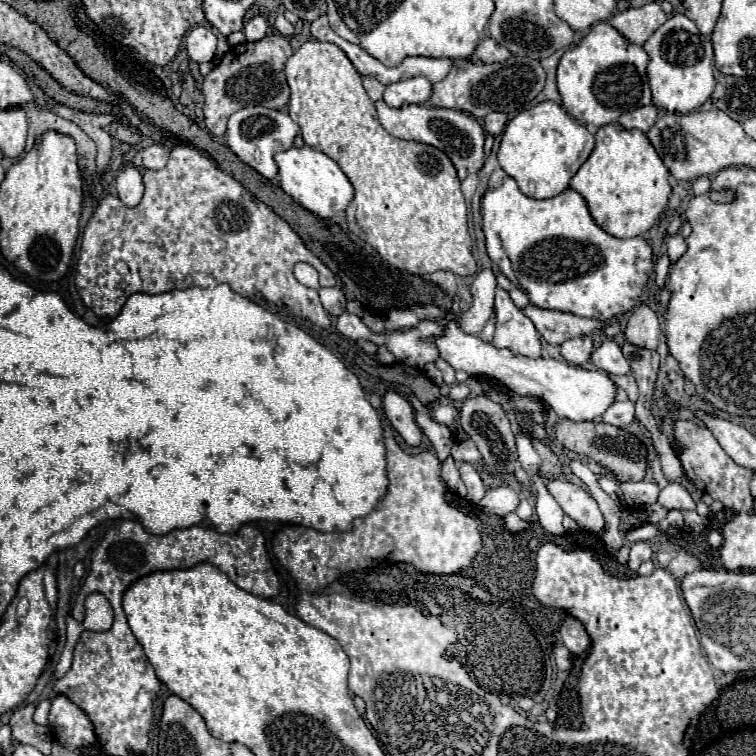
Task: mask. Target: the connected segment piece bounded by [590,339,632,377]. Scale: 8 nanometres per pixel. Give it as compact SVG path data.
M610 339L602 341L602 345L600 345L598 349L594 349L590 361L592 361L598 369L606 371L606 373L612 375L612 377L614 377L614 375L630 375L630 373L632 373L632 371L630 371L630 365L628 365L628 361L626 361L626 357L624 357L622 351L620 351L620 345L618 345L616 341L610 341Z

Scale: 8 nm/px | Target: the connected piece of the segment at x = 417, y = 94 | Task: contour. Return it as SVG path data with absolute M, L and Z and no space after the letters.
M412 77L406 81L398 81L386 87L384 101L390 107L402 107L402 105L422 105L428 103L432 95L432 83L424 77Z

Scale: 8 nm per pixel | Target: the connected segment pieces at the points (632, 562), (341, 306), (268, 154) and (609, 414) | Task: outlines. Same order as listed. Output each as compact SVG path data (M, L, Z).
M640 541L630 550L628 567L636 572L640 563L642 563L642 561L648 561L650 557L652 557L652 549L650 549L650 545L648 545L648 542Z
M340 285L336 287L328 287L328 289L320 289L320 299L324 309L332 315L332 317L340 317L346 311L346 297L340 289Z
M256 105L256 107L244 107L230 117L228 131L226 131L226 143L242 163L250 165L266 179L274 179L278 173L274 155L278 151L286 151L288 147L292 147L298 131L300 131L300 127L292 121L292 117L288 113Z
M614 401L608 411L604 411L602 415L604 423L616 425L616 427L628 427L634 421L634 403L630 401Z

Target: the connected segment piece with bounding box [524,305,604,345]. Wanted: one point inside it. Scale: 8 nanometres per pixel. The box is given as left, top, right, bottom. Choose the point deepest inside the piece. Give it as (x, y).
(555, 326)

